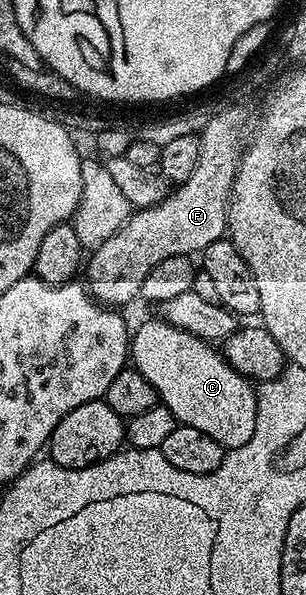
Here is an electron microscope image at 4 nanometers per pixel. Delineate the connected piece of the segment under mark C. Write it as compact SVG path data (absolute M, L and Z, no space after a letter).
M160 319L145 321L131 333L132 368L138 369L143 379L147 379L151 387L155 387L160 404L168 407L171 415L175 415L177 424L196 427L199 431L203 431L203 435L211 435L211 439L215 439L219 444L234 449L247 443L247 439L251 439L251 431L255 431L257 395L249 378L236 373L225 362L224 356L213 349L216 348L210 342Z

